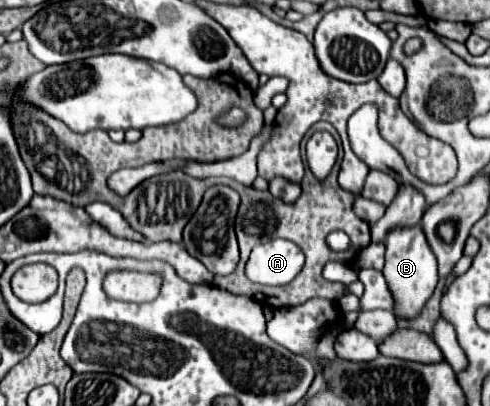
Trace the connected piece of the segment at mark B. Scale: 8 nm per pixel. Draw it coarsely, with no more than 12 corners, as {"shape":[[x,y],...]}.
{"shape":[[421,226],[385,238],[393,314],[413,320],[437,286]]}

